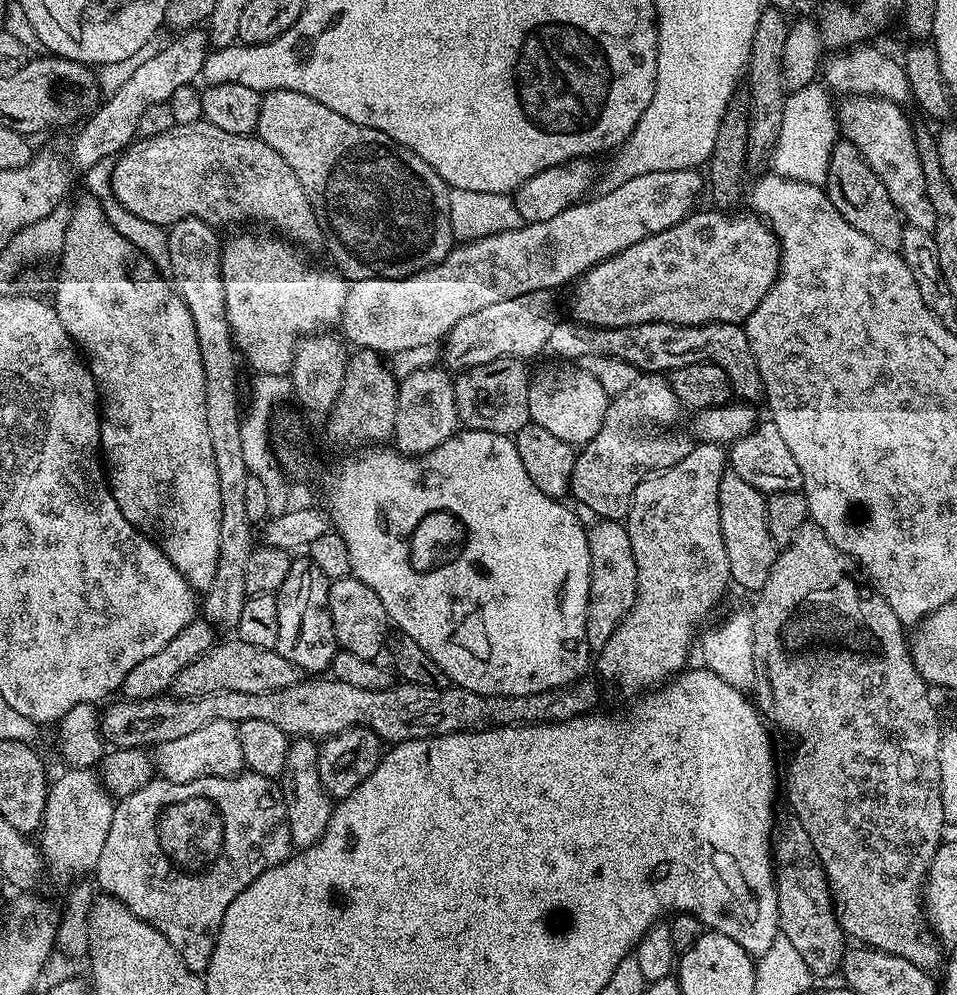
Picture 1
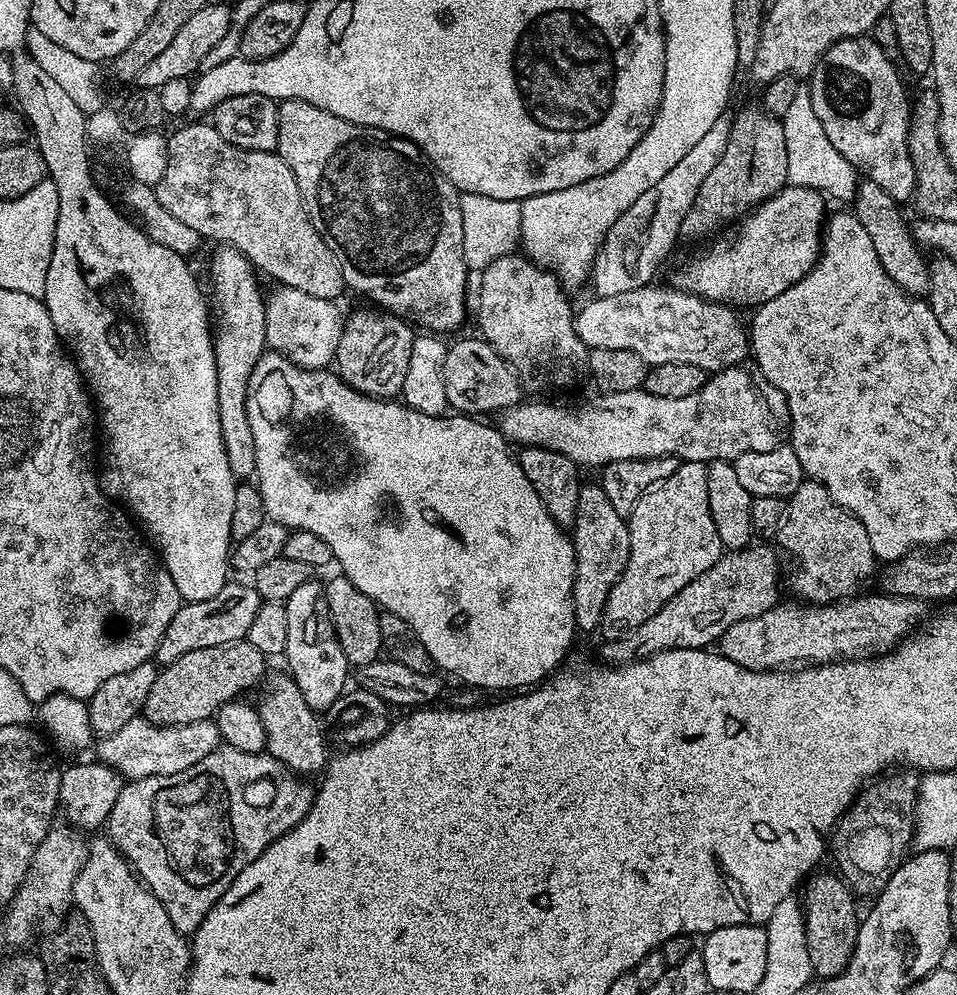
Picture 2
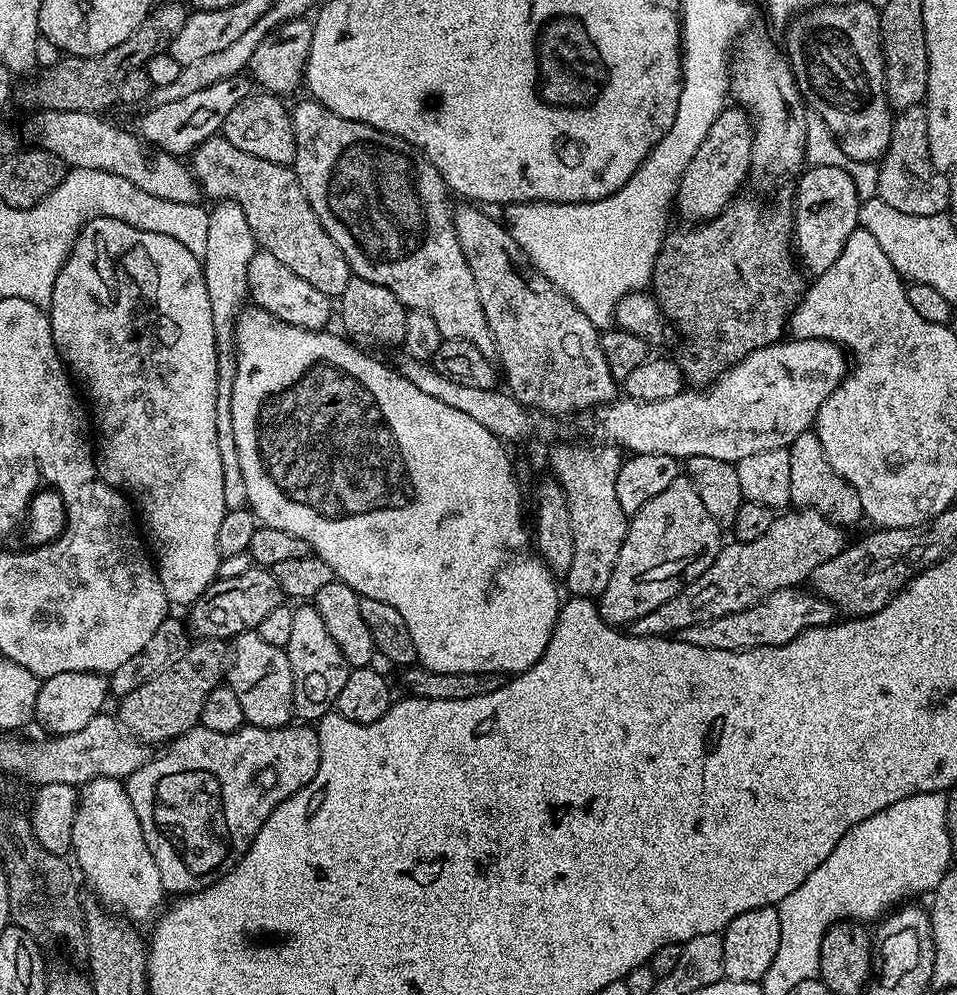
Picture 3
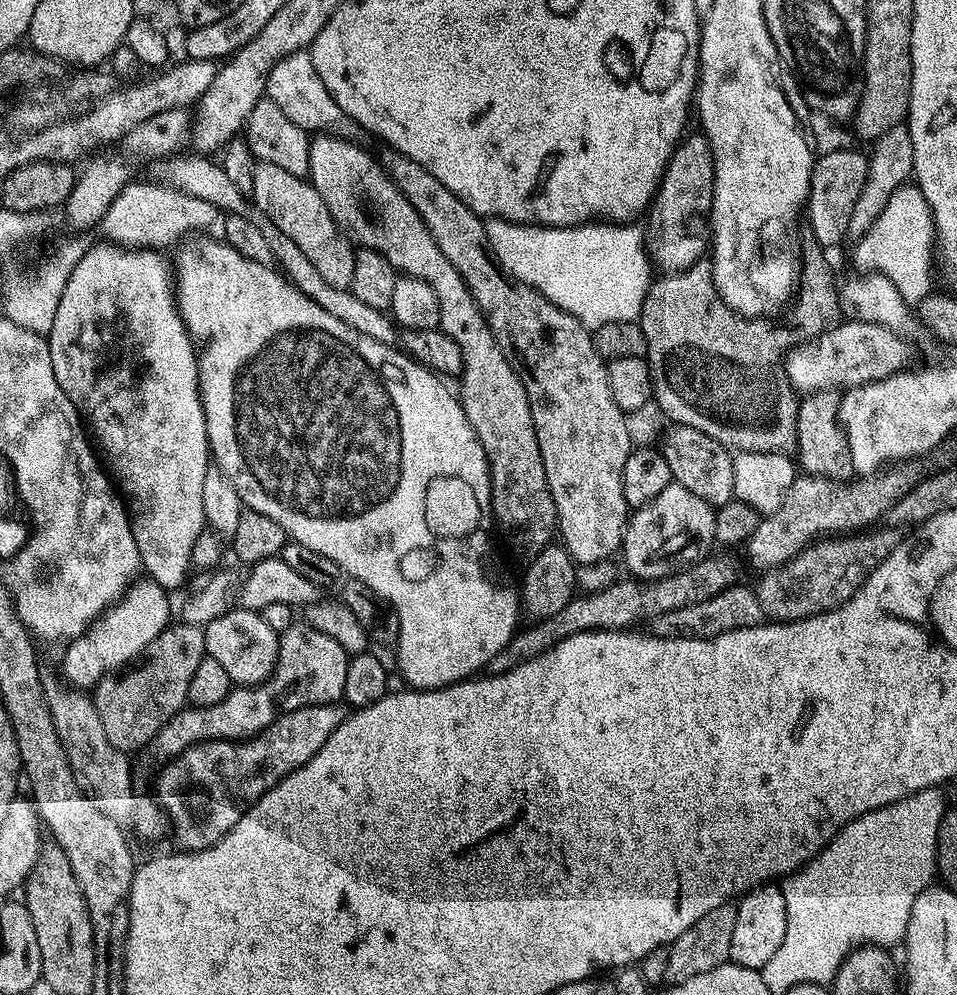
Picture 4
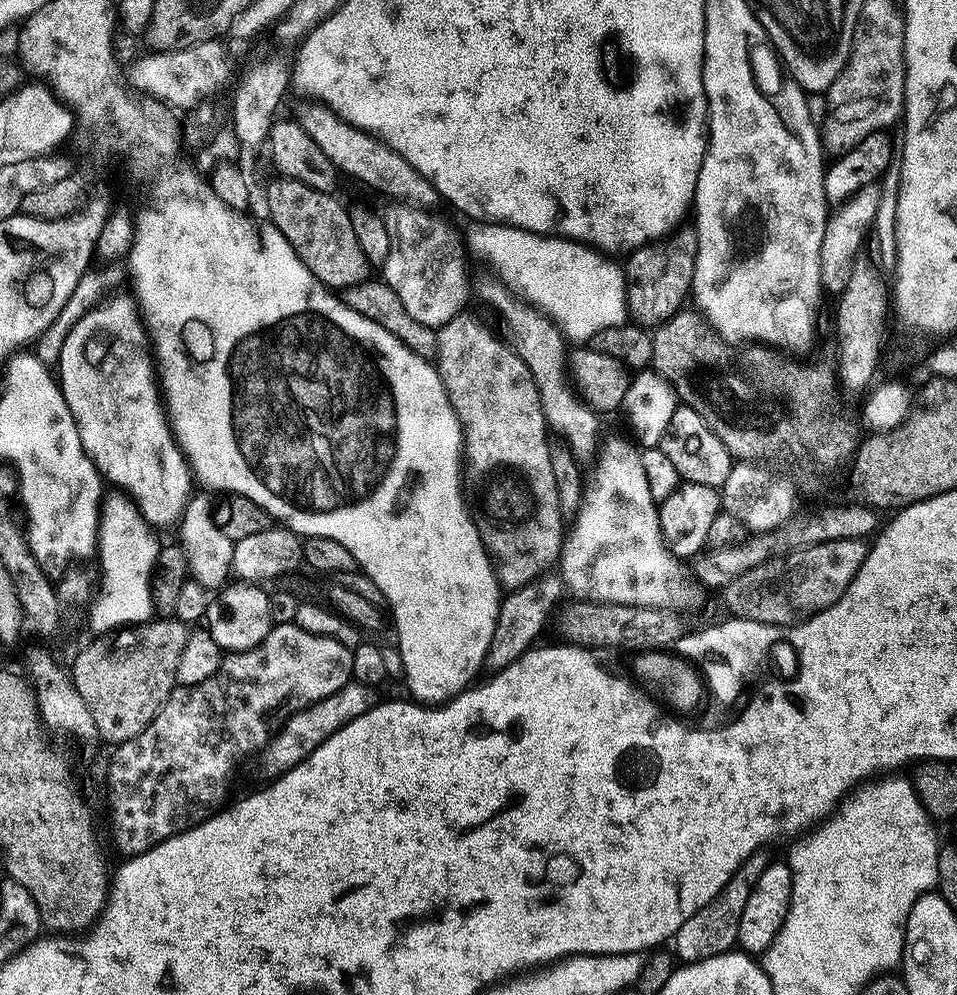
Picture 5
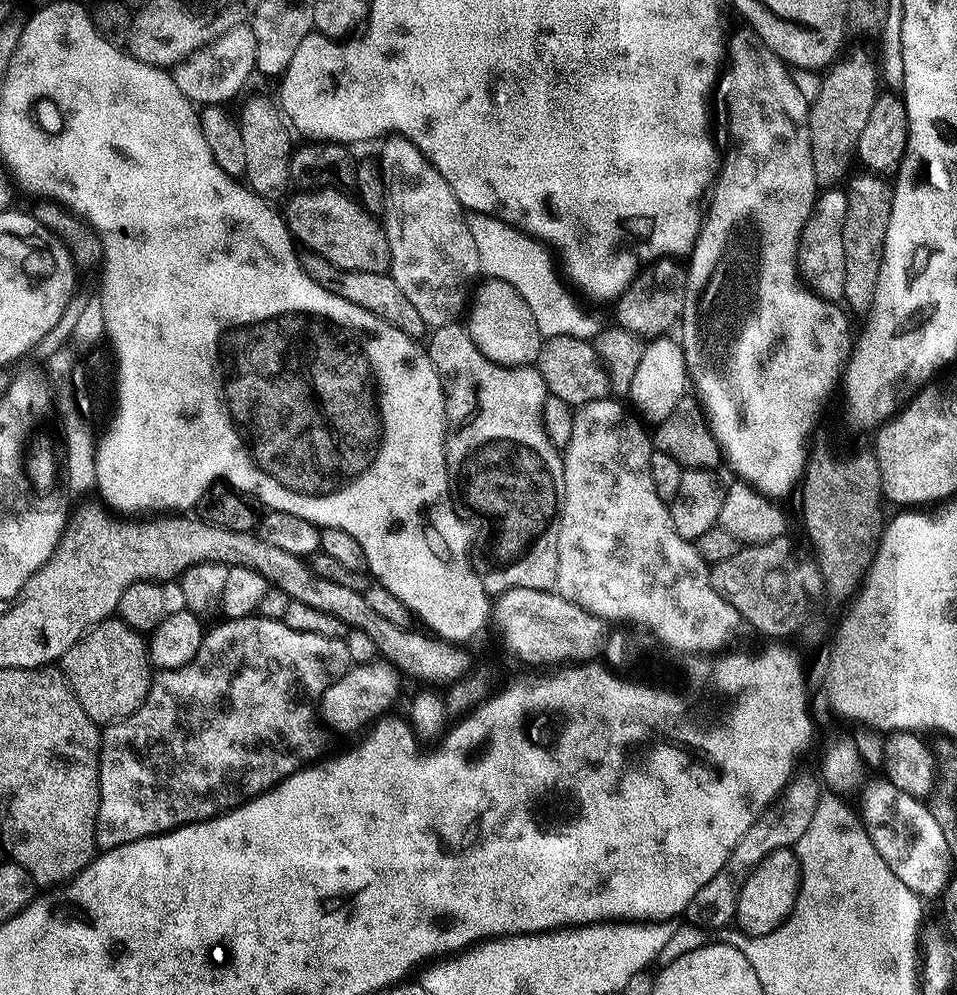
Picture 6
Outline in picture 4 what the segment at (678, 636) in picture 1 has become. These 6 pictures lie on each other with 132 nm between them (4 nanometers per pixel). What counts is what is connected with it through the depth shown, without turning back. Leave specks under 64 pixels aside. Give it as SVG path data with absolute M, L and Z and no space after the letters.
M675 482L666 486L654 502L646 502L646 506L635 509L628 517L622 545L627 575L637 580L661 580L703 560L716 538L715 517L712 505L698 498L698 494L690 494L686 486Z

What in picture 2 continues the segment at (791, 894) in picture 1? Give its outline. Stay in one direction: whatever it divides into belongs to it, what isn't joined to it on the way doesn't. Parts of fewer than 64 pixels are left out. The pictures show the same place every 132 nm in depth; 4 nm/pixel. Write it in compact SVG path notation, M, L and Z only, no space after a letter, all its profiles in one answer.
M832 871L833 873L819 872L809 875L803 885L805 888L804 896L802 895L802 907L806 950L812 972L817 977L827 978L849 971L848 963L854 954L862 916L861 913L856 913L857 897L851 887L835 871Z

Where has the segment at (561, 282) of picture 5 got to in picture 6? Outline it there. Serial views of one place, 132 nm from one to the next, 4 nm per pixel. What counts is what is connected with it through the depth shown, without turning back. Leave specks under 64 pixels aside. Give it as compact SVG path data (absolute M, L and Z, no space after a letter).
M468 212L467 218L470 235L474 238L474 247L478 249L481 273L485 277L508 282L522 296L523 301L530 306L534 321L537 322L538 330L544 338L569 336L589 342L595 341L602 321L594 313L584 312L583 306L575 300L577 297L573 289L566 286L553 253L545 245L493 216Z

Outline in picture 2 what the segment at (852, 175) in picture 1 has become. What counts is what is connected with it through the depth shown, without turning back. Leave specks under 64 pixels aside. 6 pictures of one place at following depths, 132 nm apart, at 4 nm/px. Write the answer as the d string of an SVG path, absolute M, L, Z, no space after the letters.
M863 179L857 185L856 197L852 201L852 212L870 236L883 270L902 291L910 296L922 298L929 290L928 260L916 243L910 224L907 224L898 208L899 203L890 198L877 183Z

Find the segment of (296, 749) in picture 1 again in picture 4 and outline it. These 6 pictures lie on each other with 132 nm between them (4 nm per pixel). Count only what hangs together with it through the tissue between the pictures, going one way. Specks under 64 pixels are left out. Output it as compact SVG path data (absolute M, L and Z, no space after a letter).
M233 607L231 611L206 624L203 630L205 653L226 669L233 685L255 686L272 677L280 653L281 633L270 630L259 611Z

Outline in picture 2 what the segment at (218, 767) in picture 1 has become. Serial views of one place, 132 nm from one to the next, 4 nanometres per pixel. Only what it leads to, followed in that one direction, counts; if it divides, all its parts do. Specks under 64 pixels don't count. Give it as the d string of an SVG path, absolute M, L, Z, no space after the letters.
M139 714L132 721L126 722L120 730L101 735L94 753L96 752L95 759L99 763L110 766L115 772L120 773L125 781L129 781L151 776L182 774L182 770L190 770L194 762L202 762L206 754L221 747L221 744L215 719L178 726L158 726Z

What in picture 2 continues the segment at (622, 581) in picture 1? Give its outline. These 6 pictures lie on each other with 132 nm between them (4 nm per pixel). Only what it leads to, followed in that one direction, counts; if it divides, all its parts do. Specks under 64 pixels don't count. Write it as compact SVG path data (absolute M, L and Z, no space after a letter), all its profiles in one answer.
M585 483L581 487L578 514L570 535L576 551L576 573L572 587L576 626L581 633L595 633L606 610L606 598L610 598L610 590L614 590L614 582L618 582L622 570L626 570L626 562L630 558L627 519L618 514L614 506L610 506L610 498L606 498L606 490L602 490L599 483Z

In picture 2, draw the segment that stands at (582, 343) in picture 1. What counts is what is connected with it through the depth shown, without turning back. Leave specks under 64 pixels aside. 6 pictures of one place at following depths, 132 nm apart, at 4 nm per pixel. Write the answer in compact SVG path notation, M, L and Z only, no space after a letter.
M653 282L638 290L626 290L626 294L610 294L596 296L589 304L579 305L575 313L576 333L588 349L605 348L606 350L634 350L649 364L662 362L690 362L690 366L702 366L705 372L715 374L725 368L735 368L745 363L750 356L750 336L740 325L727 304L715 304L712 300L704 300L692 292L684 292L681 288L667 286L659 288L659 283Z

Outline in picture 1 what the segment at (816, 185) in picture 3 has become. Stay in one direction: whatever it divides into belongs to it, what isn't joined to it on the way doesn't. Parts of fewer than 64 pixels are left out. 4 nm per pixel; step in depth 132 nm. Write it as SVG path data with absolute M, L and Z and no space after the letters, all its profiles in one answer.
M719 210L712 212L693 211L682 222L670 226L670 230L662 230L650 238L642 238L642 242L634 242L634 246L626 246L617 256L609 260L603 260L601 264L595 264L588 269L579 280L575 281L572 292L572 313L571 319L575 323L585 325L589 328L625 328L626 326L638 326L650 322L666 322L667 324L739 324L743 325L750 314L766 298L770 286L774 286L776 276L780 273L780 244L771 228L755 214L748 216L736 216L740 214L729 214Z

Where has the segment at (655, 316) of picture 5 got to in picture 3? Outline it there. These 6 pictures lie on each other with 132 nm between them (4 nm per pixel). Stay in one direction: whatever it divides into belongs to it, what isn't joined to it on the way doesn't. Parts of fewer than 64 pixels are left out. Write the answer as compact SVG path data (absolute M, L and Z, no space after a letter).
M739 106L725 107L714 118L714 126L706 130L706 138L702 138L702 146L690 158L676 191L674 208L677 213L680 211L684 222L712 220L732 203L740 183L750 176L753 131L752 117Z

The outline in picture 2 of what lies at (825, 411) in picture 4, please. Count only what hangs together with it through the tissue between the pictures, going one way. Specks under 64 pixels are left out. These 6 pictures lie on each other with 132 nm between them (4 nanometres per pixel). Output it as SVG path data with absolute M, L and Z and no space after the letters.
M805 478L798 490L787 497L786 514L782 514L782 526L778 526L774 540L782 552L784 547L785 554L792 559L793 590L800 595L797 597L801 601L810 604L835 604L855 597L878 567L874 546L870 546L870 534L866 534L866 526L862 526L862 522L858 522L854 514L838 506L834 498L830 498L826 486L811 478Z

